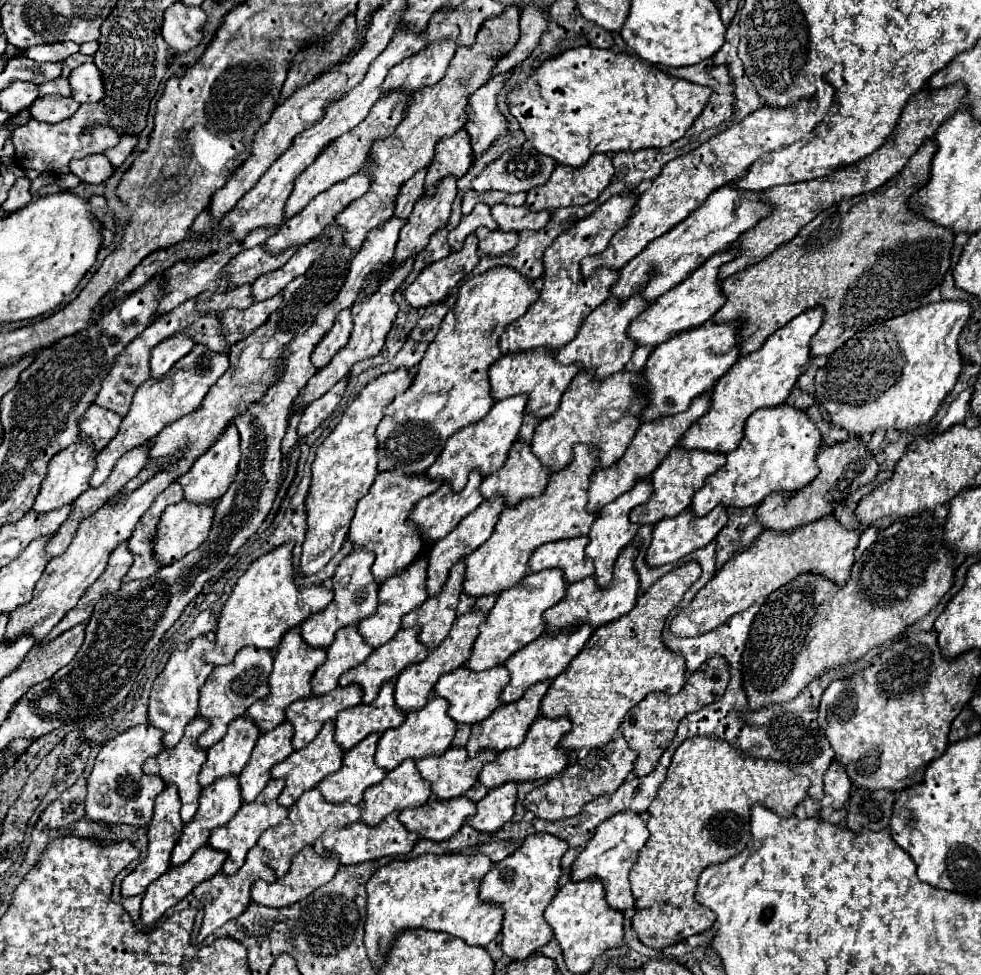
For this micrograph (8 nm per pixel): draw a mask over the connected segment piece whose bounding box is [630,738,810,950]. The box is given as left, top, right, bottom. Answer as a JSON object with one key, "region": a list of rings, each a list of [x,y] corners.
{"region":[[[688,738],[684,740],[672,756],[666,780],[662,782],[656,800],[648,808],[648,830],[650,838],[644,844],[638,862],[630,870],[632,894],[636,898],[636,914],[632,918],[632,928],[638,940],[652,948],[664,950],[668,946],[686,940],[692,934],[710,930],[714,924],[714,912],[702,908],[694,900],[696,882],[700,872],[712,864],[720,864],[742,852],[750,840],[750,810],[754,804],[770,808],[774,814],[790,818],[794,808],[808,796],[810,780],[794,774],[790,768],[770,760],[750,760],[748,756],[736,752],[724,740],[712,738]]]}

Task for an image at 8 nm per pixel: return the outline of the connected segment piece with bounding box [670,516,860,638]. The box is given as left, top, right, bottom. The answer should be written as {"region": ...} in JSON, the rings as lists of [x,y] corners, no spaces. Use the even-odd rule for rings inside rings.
{"region":[[[832,516],[828,520],[816,520],[812,526],[800,528],[800,530],[790,530],[790,532],[764,530],[752,542],[752,546],[732,556],[690,602],[690,604],[704,604],[704,606],[700,608],[686,606],[672,620],[670,632],[682,638],[706,634],[726,624],[734,614],[750,608],[758,598],[770,596],[774,590],[788,584],[800,574],[820,574],[828,582],[842,588],[854,564],[854,550],[858,544],[858,536],[860,536],[858,532],[842,528]]]}

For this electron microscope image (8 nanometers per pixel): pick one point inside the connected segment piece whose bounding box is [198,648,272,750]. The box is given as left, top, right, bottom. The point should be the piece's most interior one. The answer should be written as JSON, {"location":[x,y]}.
{"location":[229,692]}

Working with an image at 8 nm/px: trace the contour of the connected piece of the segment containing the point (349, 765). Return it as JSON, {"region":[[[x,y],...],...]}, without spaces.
{"region":[[[380,734],[366,736],[366,740],[356,744],[354,750],[344,754],[342,768],[318,784],[318,790],[326,802],[358,804],[362,802],[366,788],[382,782],[386,772],[374,762],[378,738]]]}

